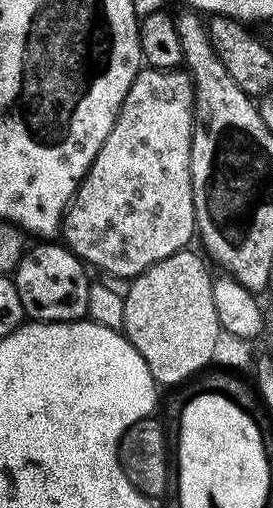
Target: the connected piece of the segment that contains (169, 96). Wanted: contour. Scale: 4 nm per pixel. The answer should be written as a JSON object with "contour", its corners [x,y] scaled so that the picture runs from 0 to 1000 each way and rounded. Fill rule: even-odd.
{"contour":[[[524,132],[454,193],[447,213],[432,220],[432,230],[396,264],[396,272],[381,272],[381,287],[366,287],[366,295],[352,303],[322,343],[293,358],[278,382],[256,392],[256,404],[242,407],[242,417],[227,425],[220,465],[234,474],[238,486],[253,488],[289,512],[326,522],[333,530],[363,528],[366,533],[392,535],[403,543],[462,543],[458,547],[509,543],[516,535],[542,531],[571,516],[586,516],[648,496],[692,490],[700,486],[696,470],[707,474],[718,465],[711,384],[703,382],[703,350],[696,348],[696,289],[703,287],[707,262],[711,159],[700,157],[692,140]]]}

